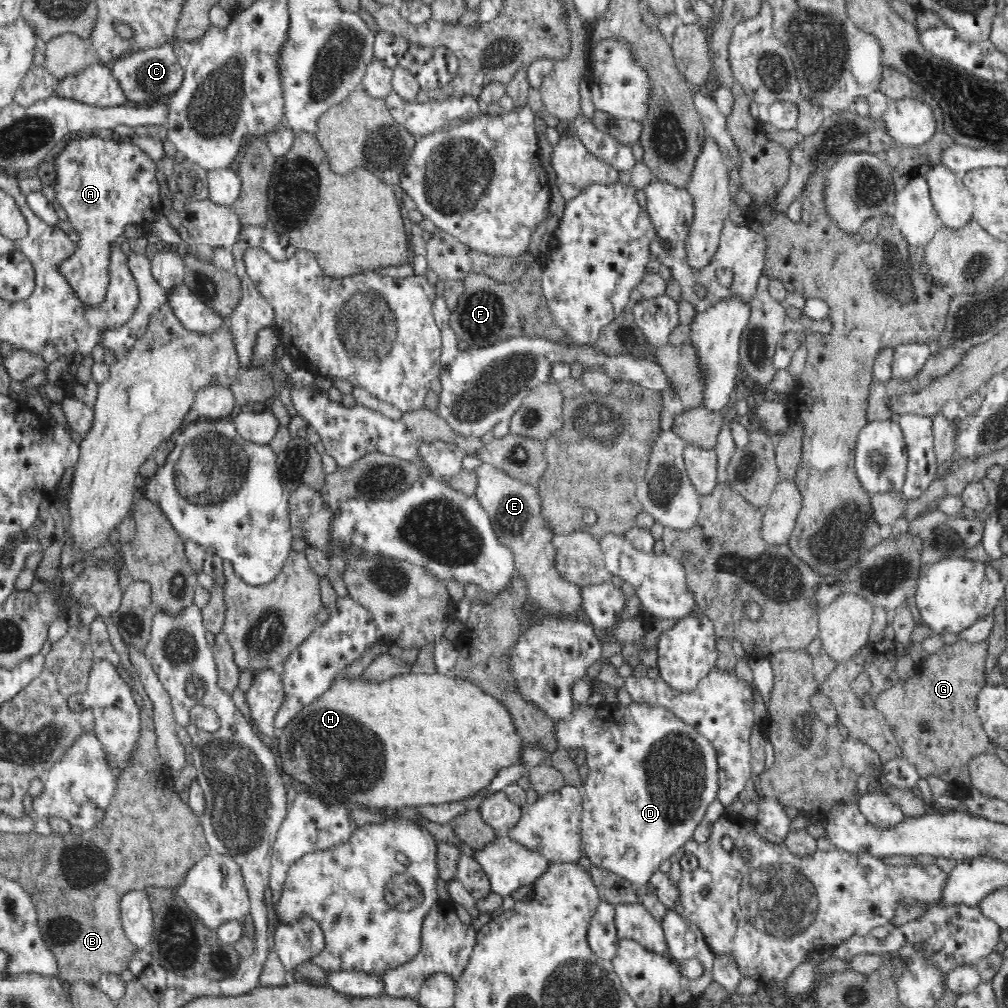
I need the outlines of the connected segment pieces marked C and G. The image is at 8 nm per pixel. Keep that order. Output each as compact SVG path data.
M171 43L153 49L142 49L116 59L111 71L118 84L125 90L129 104L143 104L167 99L181 85L183 70L172 50Z
M988 640L944 643L920 663L913 677L899 680L874 699L875 709L883 714L904 757L922 778L936 776L947 783L970 786L968 762L991 748L990 738L975 711L975 696L988 684L984 675L988 645Z

